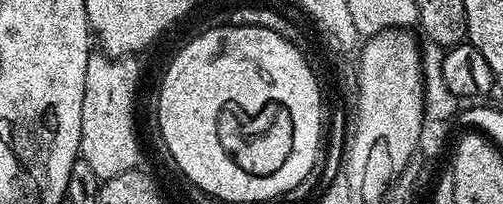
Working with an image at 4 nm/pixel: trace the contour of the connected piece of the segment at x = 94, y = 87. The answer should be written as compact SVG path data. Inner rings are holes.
M104 53L90 54L83 89L83 113L81 114L81 150L80 158L91 169L95 169L97 178L104 181L124 171L138 166L137 127L133 124L133 102L137 99L137 82L141 79L141 67L133 57L114 57Z

